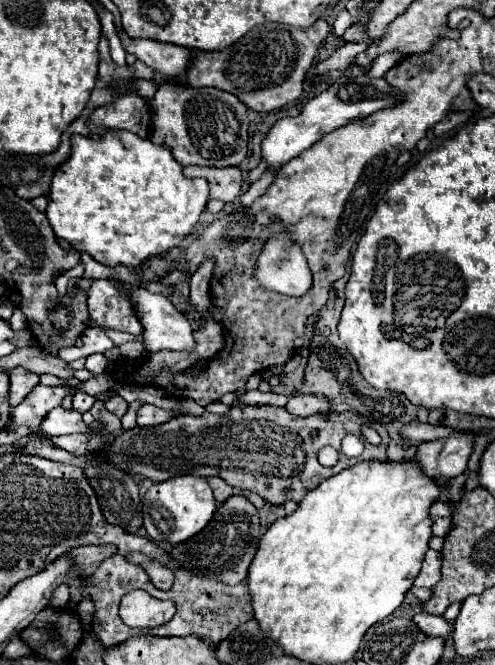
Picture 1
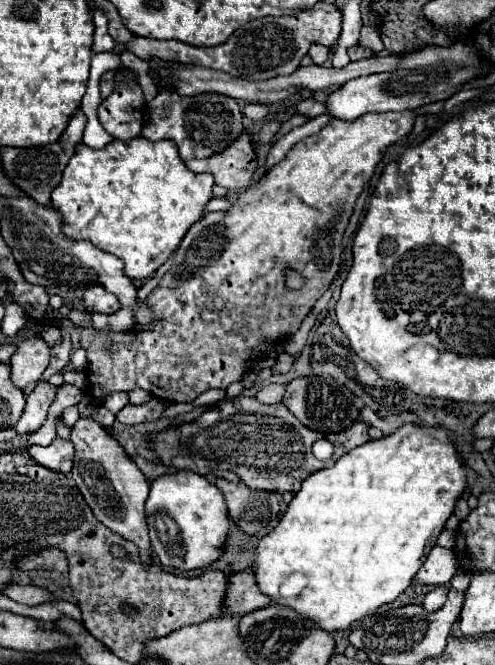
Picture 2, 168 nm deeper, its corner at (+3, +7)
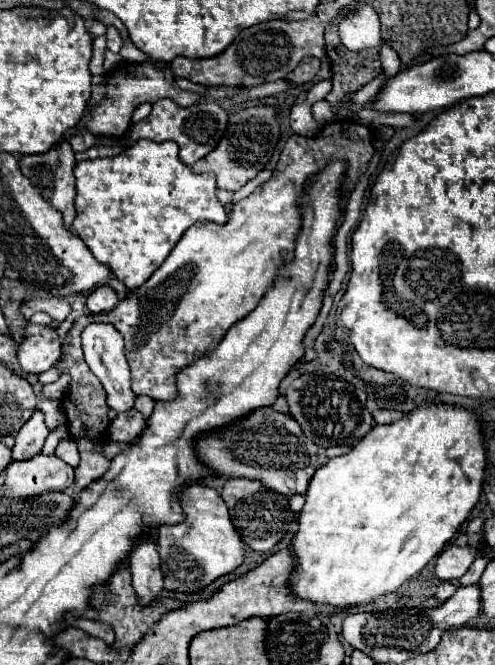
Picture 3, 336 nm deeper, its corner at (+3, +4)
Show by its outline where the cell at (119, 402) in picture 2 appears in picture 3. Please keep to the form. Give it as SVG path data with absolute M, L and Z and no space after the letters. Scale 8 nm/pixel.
M89 324L81 332L81 346L83 346L85 362L89 366L107 366L107 368L97 370L97 376L107 392L109 408L113 408L115 412L131 410L133 402L135 402L135 394L131 390L131 374L129 374L129 366L127 366L127 360L123 354L123 336L119 332L115 332L115 328L111 324Z

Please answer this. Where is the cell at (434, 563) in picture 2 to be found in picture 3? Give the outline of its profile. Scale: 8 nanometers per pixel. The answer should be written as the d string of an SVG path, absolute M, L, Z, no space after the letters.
M453 545L446 548L437 558L435 572L441 580L459 580L477 557L477 551L469 545L459 547Z

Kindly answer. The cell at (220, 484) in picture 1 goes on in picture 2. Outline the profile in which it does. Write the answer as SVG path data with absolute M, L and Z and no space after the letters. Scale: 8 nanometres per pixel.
M223 477L215 479L215 485L221 489L225 497L225 505L229 517L239 525L239 529L247 535L255 535L269 525L271 519L281 517L281 507L271 491L249 489L243 483L231 483Z

